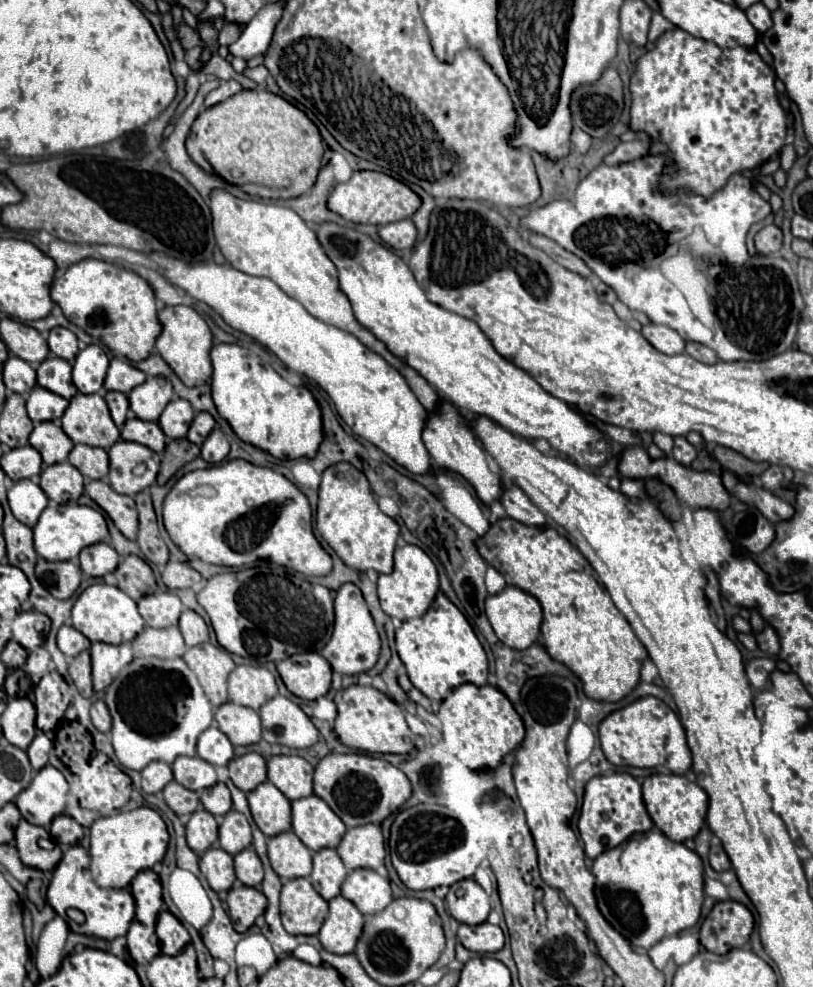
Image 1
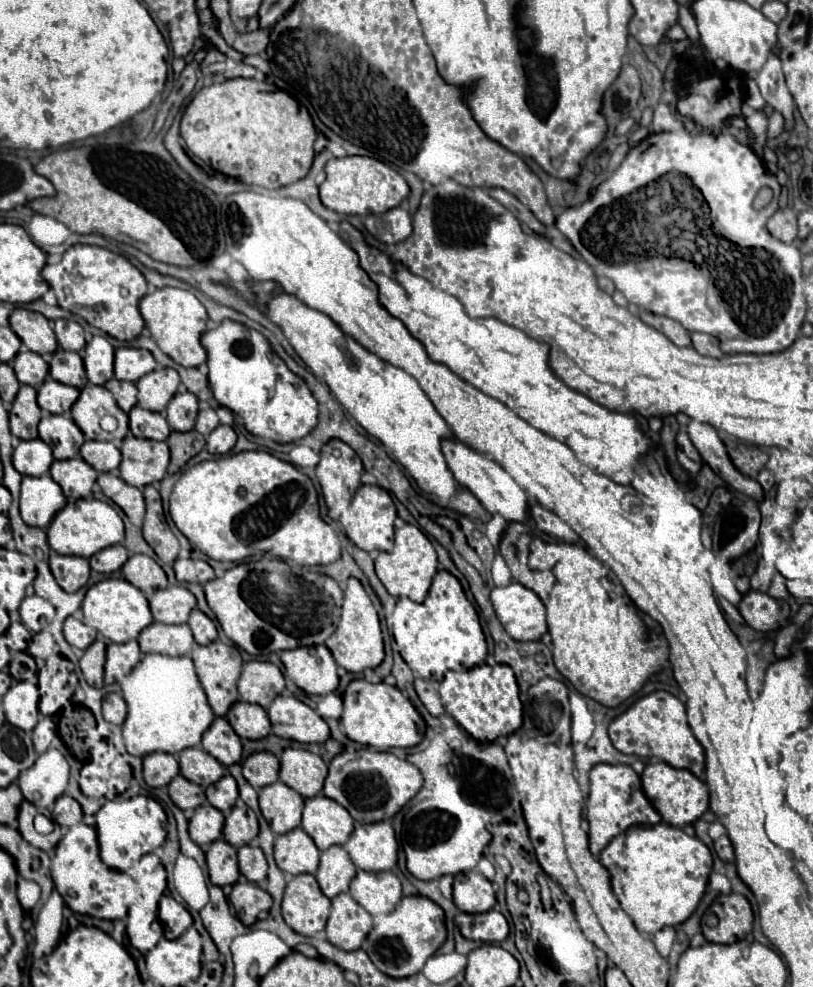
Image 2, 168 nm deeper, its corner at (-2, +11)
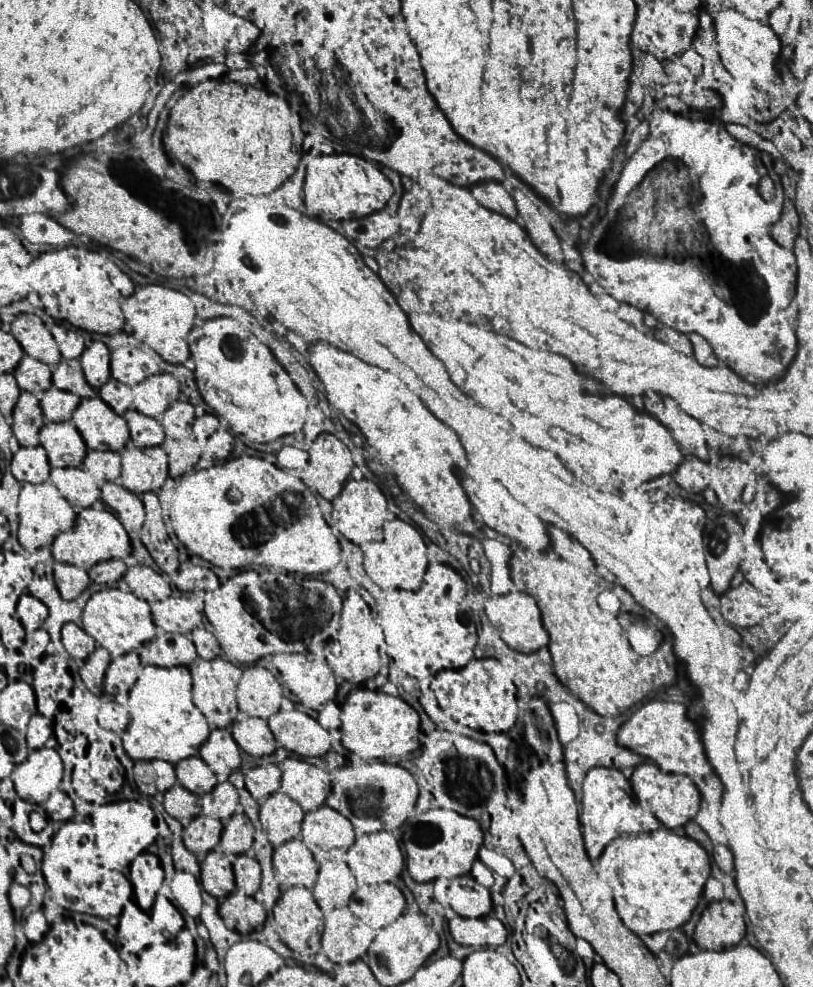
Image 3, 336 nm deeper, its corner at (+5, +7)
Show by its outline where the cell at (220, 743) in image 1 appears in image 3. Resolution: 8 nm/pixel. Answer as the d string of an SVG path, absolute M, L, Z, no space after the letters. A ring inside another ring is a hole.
M214 728L208 740L200 746L198 754L210 766L210 770L222 778L228 778L242 764L240 748L232 740L232 734L228 728Z

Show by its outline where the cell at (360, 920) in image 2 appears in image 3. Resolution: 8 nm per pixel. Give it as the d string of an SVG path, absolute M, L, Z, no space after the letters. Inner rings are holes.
M346 906L336 908L326 916L322 952L336 964L354 962L368 952L372 938L374 932Z

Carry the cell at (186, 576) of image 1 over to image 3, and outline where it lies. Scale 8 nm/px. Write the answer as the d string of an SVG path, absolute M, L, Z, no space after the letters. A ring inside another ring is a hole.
M188 566L188 568L182 568L180 572L176 572L174 586L184 592L214 590L214 588L218 588L218 578L216 578L214 570L210 570L206 566Z

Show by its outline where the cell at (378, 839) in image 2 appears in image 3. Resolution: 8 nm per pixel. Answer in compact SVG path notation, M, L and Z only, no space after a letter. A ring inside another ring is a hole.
M374 832L358 836L344 856L344 862L364 884L396 882L404 868L404 856L394 832Z

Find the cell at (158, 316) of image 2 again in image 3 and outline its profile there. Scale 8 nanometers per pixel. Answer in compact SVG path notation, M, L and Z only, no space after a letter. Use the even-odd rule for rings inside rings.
M144 284L138 286L130 298L124 298L120 306L126 316L126 324L136 336L136 340L156 350L170 364L182 364L184 360L190 358L190 348L186 338L194 328L196 308L186 294L174 288L166 288L162 284Z

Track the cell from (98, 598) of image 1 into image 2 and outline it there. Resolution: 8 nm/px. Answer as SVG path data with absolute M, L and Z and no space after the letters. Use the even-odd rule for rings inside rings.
M109 578L109 580L101 580L101 582L93 584L85 592L81 610L83 610L83 622L87 626L95 628L105 638L109 638L111 642L117 642L117 644L137 638L139 632L147 624L153 622L153 616L149 612L149 604L147 604L147 598L143 596L143 592L123 578Z

